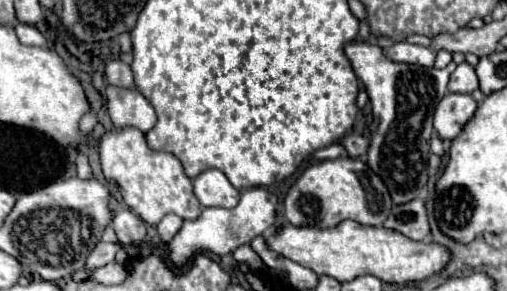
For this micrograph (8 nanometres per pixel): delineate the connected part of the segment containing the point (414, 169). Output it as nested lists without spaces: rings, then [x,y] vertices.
[[[349,42],[345,46],[345,54],[353,64],[353,70],[357,74],[357,78],[365,84],[371,106],[373,106],[373,114],[379,116],[379,126],[377,126],[377,134],[371,140],[371,146],[367,150],[367,166],[385,182],[389,196],[393,200],[393,204],[405,204],[411,202],[415,198],[419,198],[421,190],[427,186],[427,174],[429,174],[429,140],[431,140],[431,132],[433,132],[433,114],[437,104],[441,102],[441,98],[447,94],[447,82],[451,72],[455,70],[455,64],[447,64],[443,70],[439,68],[421,68],[421,74],[409,74],[411,66],[409,64],[397,64],[391,62],[389,58],[385,58],[385,54],[381,52],[379,46],[371,46],[365,42]]]

